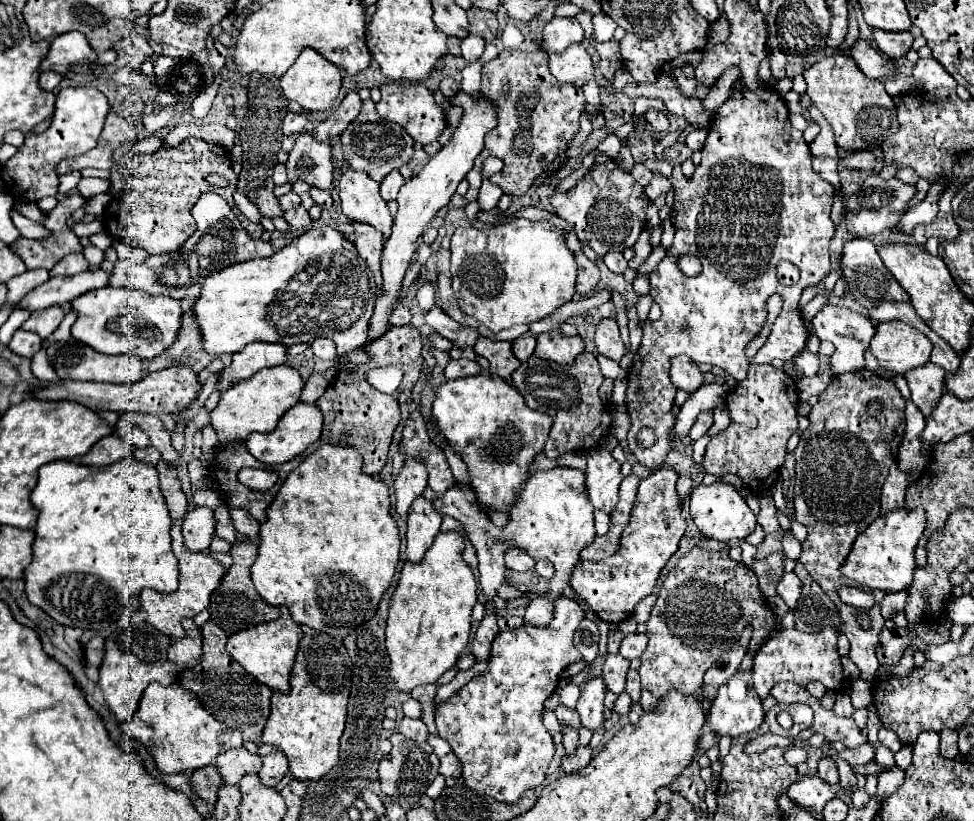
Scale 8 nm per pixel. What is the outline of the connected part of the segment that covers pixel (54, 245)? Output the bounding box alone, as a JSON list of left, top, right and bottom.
[8,195,86,269]

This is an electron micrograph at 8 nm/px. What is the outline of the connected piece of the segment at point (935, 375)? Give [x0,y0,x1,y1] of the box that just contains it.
[904,361,944,415]

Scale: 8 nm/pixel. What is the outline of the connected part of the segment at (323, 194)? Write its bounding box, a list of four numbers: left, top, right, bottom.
[308,189,332,209]

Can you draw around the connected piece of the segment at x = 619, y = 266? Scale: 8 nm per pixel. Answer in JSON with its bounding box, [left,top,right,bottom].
[604,251,626,273]

